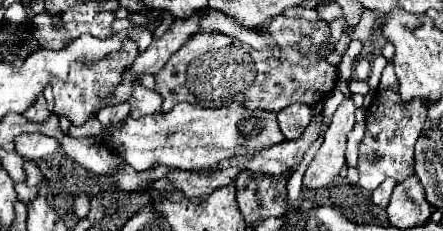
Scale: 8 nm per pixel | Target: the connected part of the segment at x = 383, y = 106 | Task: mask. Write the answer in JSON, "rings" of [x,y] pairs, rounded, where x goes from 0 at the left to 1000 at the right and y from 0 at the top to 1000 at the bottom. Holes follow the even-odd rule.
{"rings":[[[878,260],[851,381],[860,398],[847,424],[842,459],[828,468],[824,589],[810,623],[810,710],[806,710],[806,736],[815,762],[810,805],[828,823],[847,823],[878,762],[892,771],[896,788],[910,788],[919,762],[932,753],[932,632],[955,554],[964,468],[950,442],[923,442],[923,450],[901,442],[896,381],[901,381],[901,346],[892,329],[887,268]],[[833,675],[847,675],[847,693],[837,693]]]}

